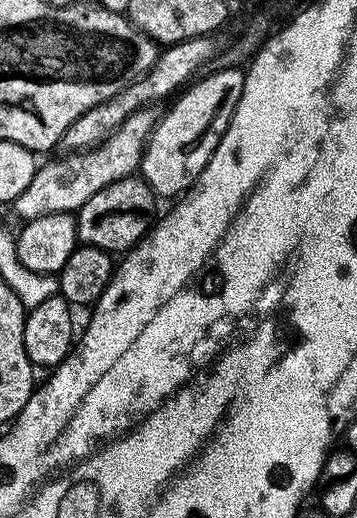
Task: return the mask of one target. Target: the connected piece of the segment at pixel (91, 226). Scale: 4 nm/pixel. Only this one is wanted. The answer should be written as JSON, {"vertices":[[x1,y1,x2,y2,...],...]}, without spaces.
{"vertices":[[127,176,125,180,114,182,98,194,94,194,76,213,77,236,79,243,106,249,113,254,123,254,148,235,150,219,148,215,156,208,158,197,152,187,142,178]]}

